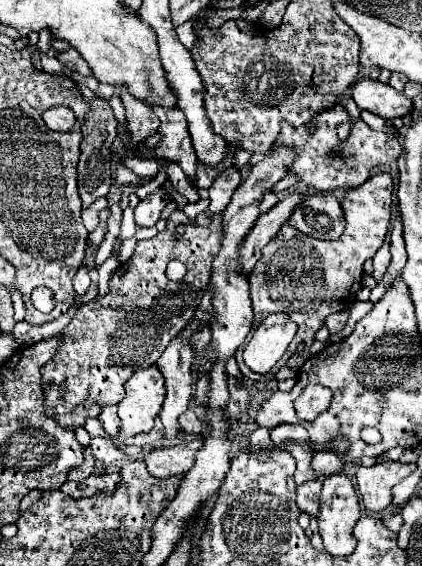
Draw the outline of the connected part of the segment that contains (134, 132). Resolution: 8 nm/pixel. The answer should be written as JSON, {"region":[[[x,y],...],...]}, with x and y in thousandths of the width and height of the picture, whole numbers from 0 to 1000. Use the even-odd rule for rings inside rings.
{"region":[[[282,154],[287,164],[287,178],[296,186],[301,196],[301,235],[310,239],[310,260],[329,263],[329,256],[363,235],[372,235],[377,228],[377,210],[367,207],[367,200],[358,196],[358,189],[348,182],[339,182],[334,175],[320,175],[320,168],[306,164],[306,154]]]}

